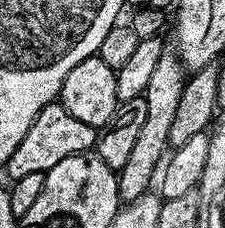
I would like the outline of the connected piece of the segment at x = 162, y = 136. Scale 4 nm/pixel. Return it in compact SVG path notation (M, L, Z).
M165 51L157 63L153 75L149 78L149 87L143 92L145 99L145 123L137 134L137 143L125 162L125 167L118 170L119 200L130 203L143 196L152 188L161 165L161 158L168 152L169 127L173 125L173 115L177 115L177 103L181 103L181 91L185 80L185 66L179 59L178 52Z

